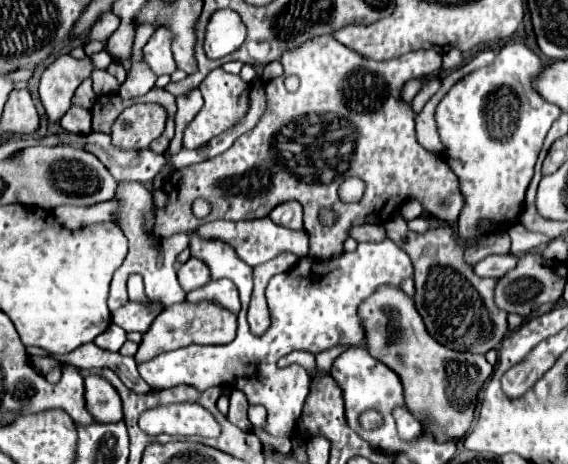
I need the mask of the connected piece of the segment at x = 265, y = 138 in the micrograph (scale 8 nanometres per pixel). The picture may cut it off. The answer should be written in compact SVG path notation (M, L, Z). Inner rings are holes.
M315 37L311 41L305 41L299 45L299 49L289 49L279 59L285 75L293 73L299 77L301 85L295 93L289 93L283 87L283 77L275 77L267 81L265 95L267 95L267 109L259 123L245 135L241 135L233 149L217 155L215 159L209 159L205 163L185 167L177 171L175 175L169 175L163 191L167 195L167 205L157 207L153 203L153 215L155 215L155 227L153 235L157 239L171 237L175 233L189 233L195 231L195 227L203 225L205 221L213 219L259 219L267 217L279 203L285 201L299 201L305 209L305 227L309 234L309 253L311 259L325 260L343 252L343 243L348 238L351 227L365 225L365 223L383 223L385 221L385 207L387 217L395 215L403 201L417 199L423 205L423 213L431 215L435 219L447 221L451 225L457 223L459 213L463 209L463 193L459 189L459 179L451 171L451 167L445 163L443 157L423 149L415 139L415 115L411 111L409 103L403 103L399 93L405 81L423 77L427 73L433 73L441 67L441 55L435 51L411 51L403 57L391 59L391 61L373 61L365 59L359 53L353 53L345 45L341 45L333 37ZM349 177L359 177L367 183L367 191L359 203L343 203L339 199L339 185ZM195 199L207 199L211 205L211 213L203 219L197 219L193 215L193 201ZM329 207L337 213L337 223L332 227L325 227L319 223L319 209Z

